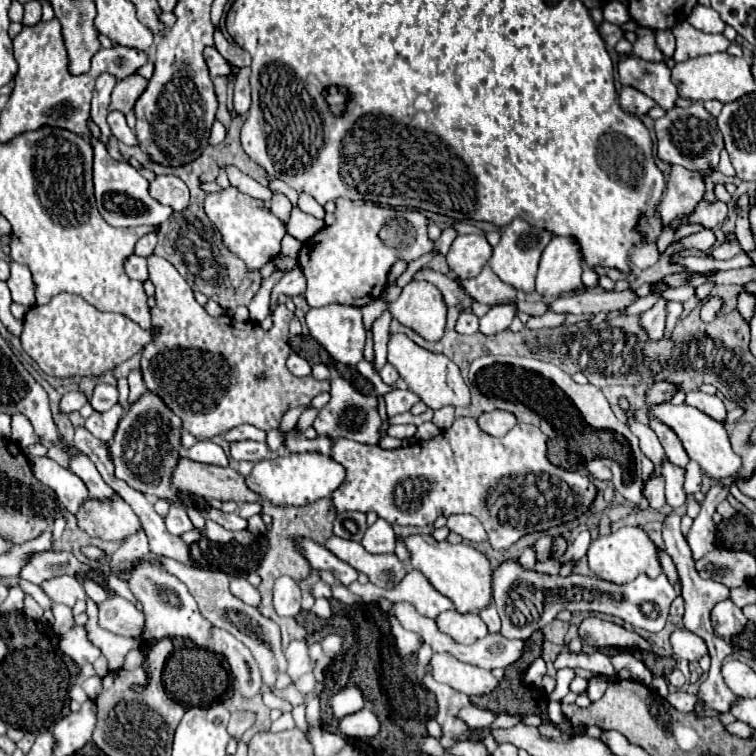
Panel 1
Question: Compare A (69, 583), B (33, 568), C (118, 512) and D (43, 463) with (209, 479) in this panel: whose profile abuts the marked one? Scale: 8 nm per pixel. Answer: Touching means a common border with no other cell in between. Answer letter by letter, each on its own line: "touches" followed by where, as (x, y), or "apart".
A: apart
B: apart
C: apart
D: apart

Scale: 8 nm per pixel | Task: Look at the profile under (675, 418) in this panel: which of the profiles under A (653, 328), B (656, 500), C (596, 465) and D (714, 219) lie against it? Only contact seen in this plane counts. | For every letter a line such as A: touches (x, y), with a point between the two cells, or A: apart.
A: apart
B: apart
C: apart
D: apart

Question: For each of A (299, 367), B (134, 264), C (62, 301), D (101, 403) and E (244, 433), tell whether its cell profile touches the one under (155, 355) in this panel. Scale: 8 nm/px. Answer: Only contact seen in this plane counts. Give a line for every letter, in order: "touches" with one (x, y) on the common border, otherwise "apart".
A: touches (290, 371)
B: touches (147, 268)
C: touches (148, 343)
D: apart
E: touches (243, 424)

